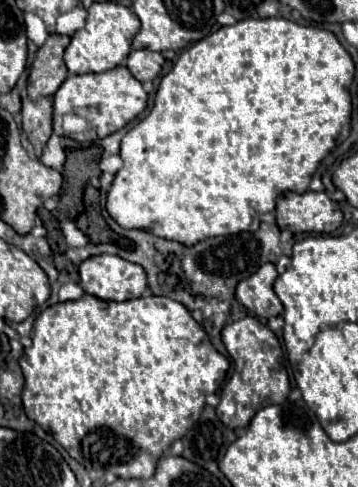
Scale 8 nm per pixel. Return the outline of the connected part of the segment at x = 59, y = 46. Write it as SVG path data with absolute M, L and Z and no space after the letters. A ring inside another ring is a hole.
M58 33L48 35L46 43L38 49L36 59L30 67L30 75L28 75L28 97L30 99L28 97L22 98L20 114L22 116L22 129L26 133L26 137L30 139L30 143L34 145L36 157L42 153L44 143L52 135L52 97L54 97L54 91L66 79L66 65L64 65L62 53L64 53L68 43L70 43L70 37L66 37L66 35L58 35Z

